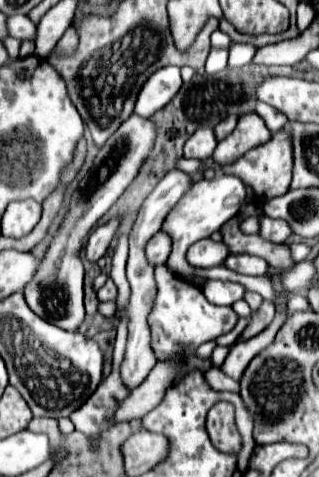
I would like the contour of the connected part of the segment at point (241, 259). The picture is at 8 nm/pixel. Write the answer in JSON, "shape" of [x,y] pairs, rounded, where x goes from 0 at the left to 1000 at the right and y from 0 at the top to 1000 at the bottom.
{"shape":[[[718,535],[705,543],[705,560],[762,577],[831,577],[843,568],[843,551],[793,535]]]}

